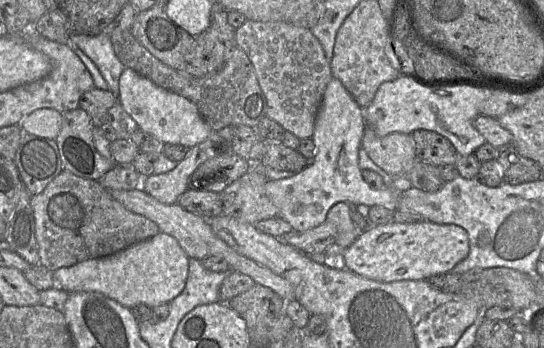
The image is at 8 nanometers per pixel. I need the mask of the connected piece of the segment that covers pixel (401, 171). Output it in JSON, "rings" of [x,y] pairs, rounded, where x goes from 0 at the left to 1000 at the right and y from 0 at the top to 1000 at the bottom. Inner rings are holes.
{"rings":[[[673,362],[664,422],[719,509],[746,506],[767,466],[763,405],[756,385],[719,382],[699,394]]]}

